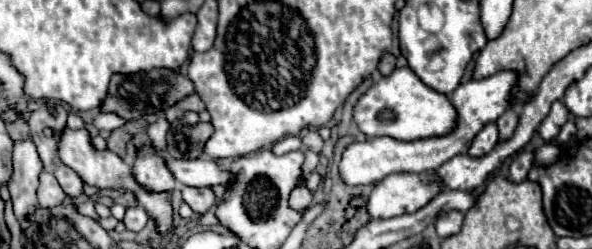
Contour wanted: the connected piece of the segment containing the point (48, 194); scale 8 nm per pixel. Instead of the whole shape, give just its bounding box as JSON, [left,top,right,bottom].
[37,172,65,208]

